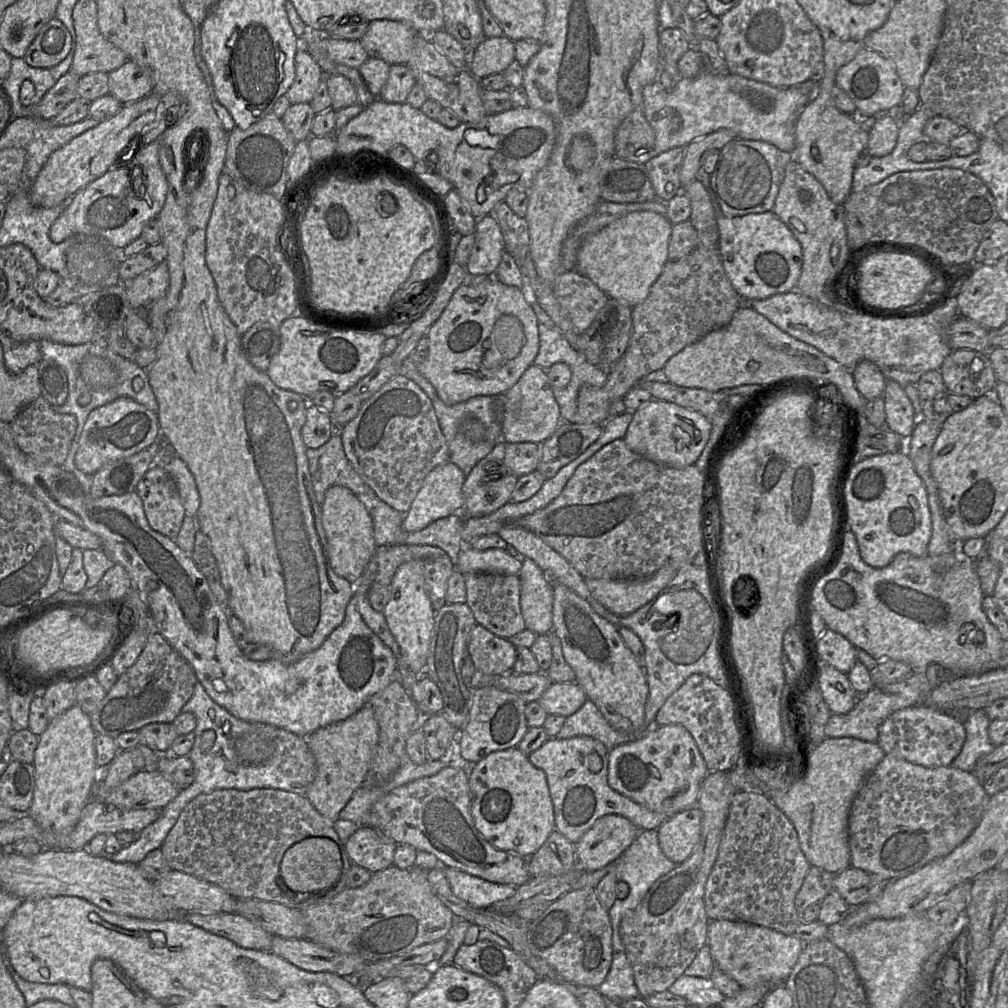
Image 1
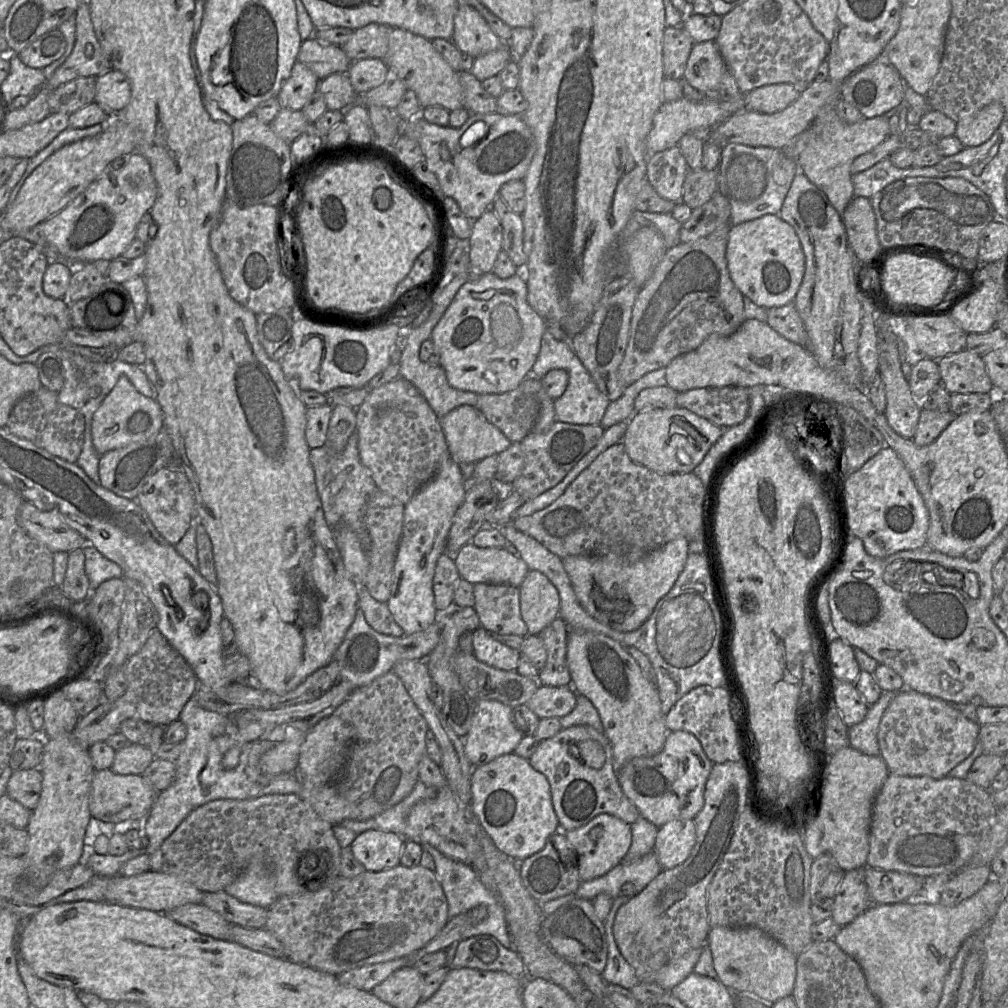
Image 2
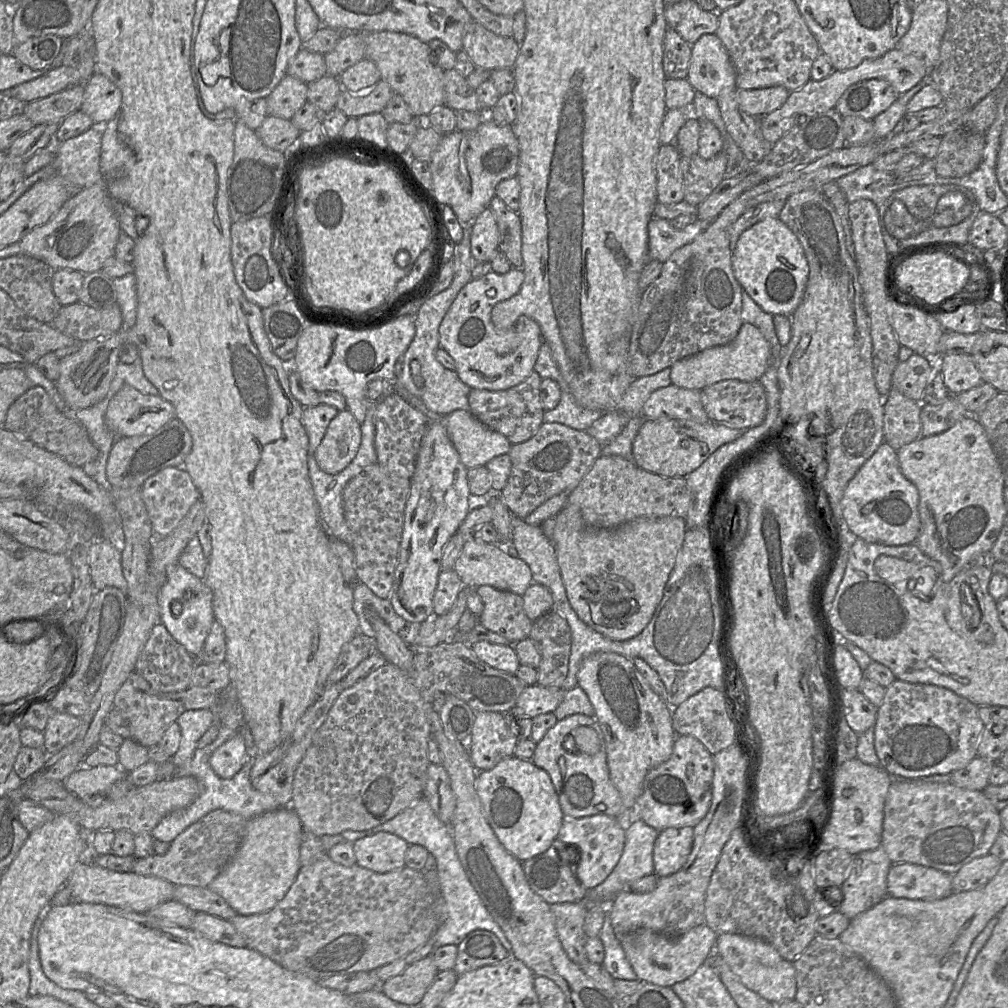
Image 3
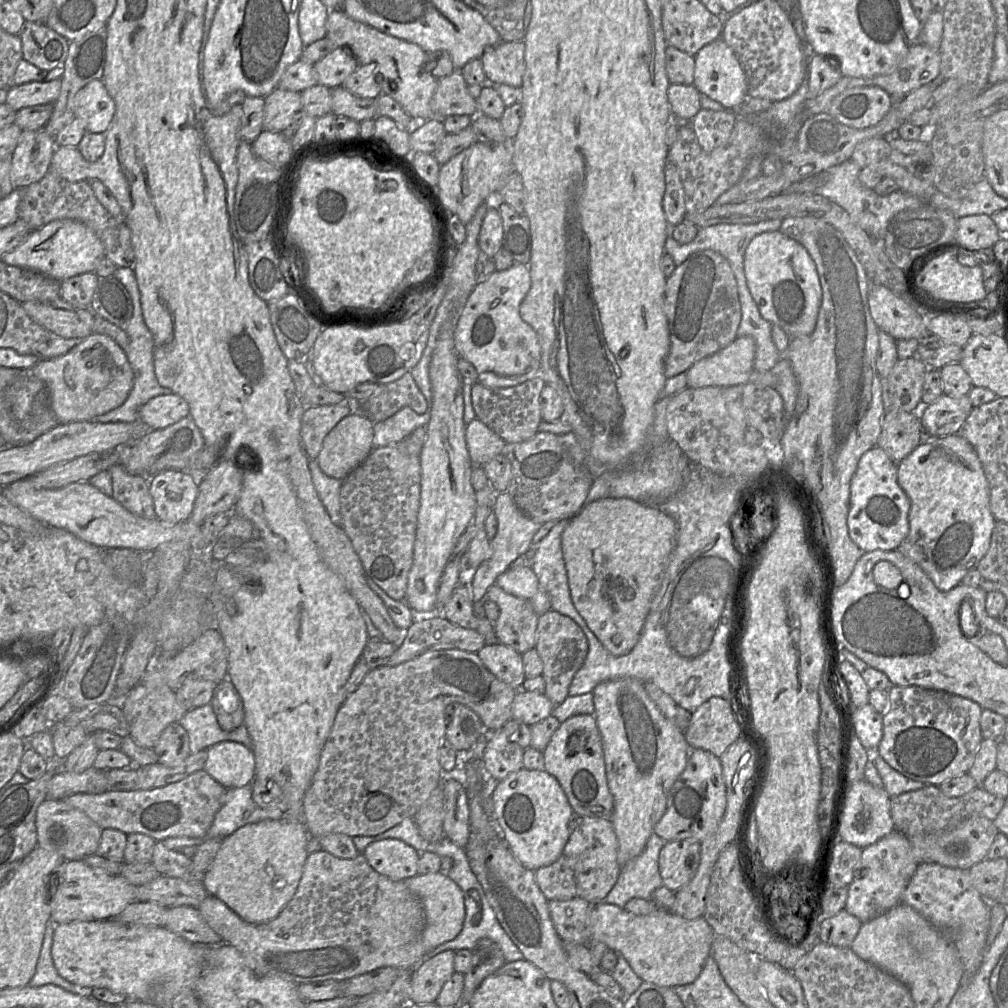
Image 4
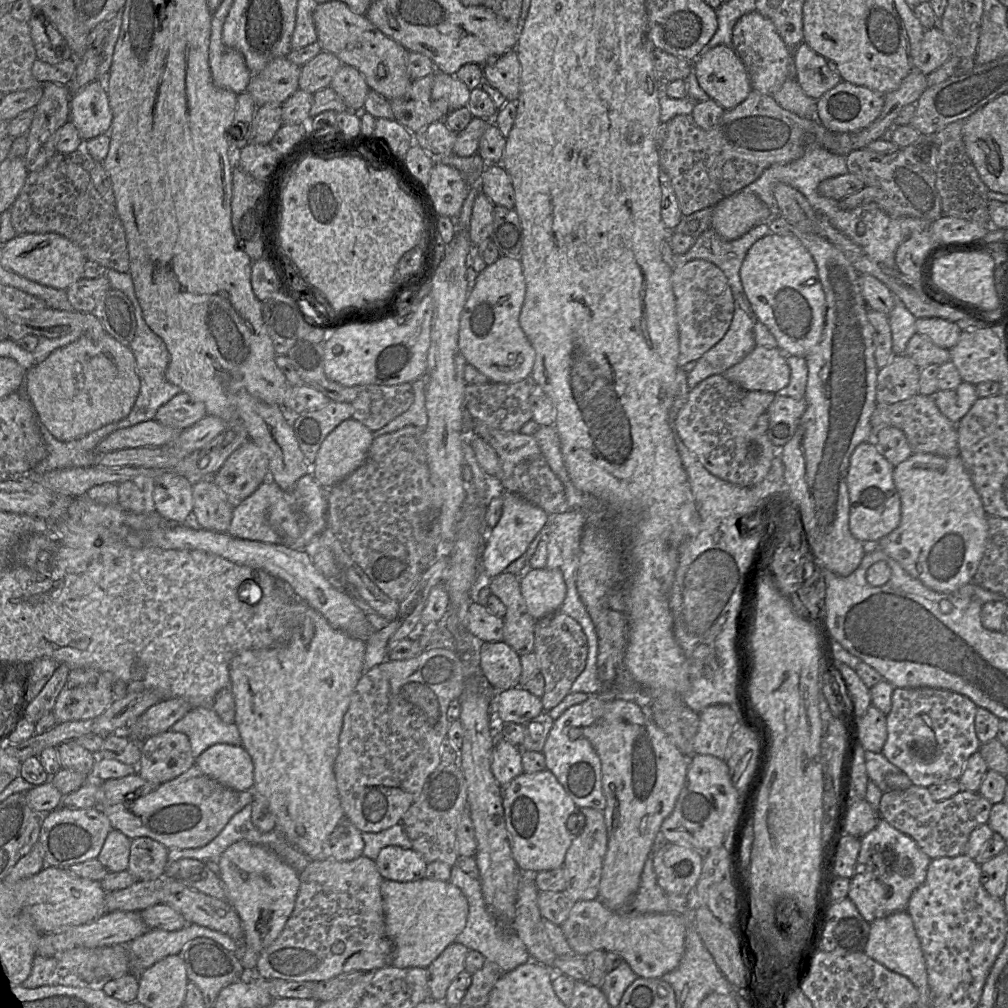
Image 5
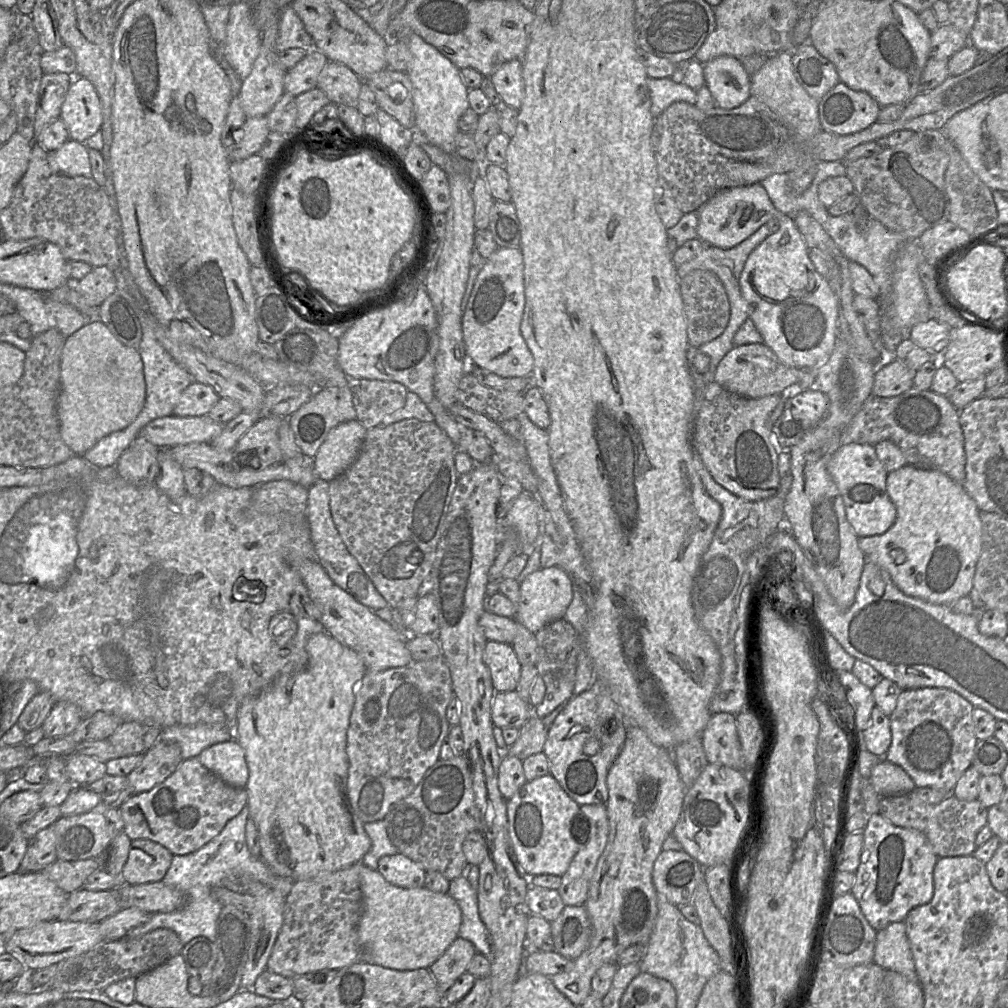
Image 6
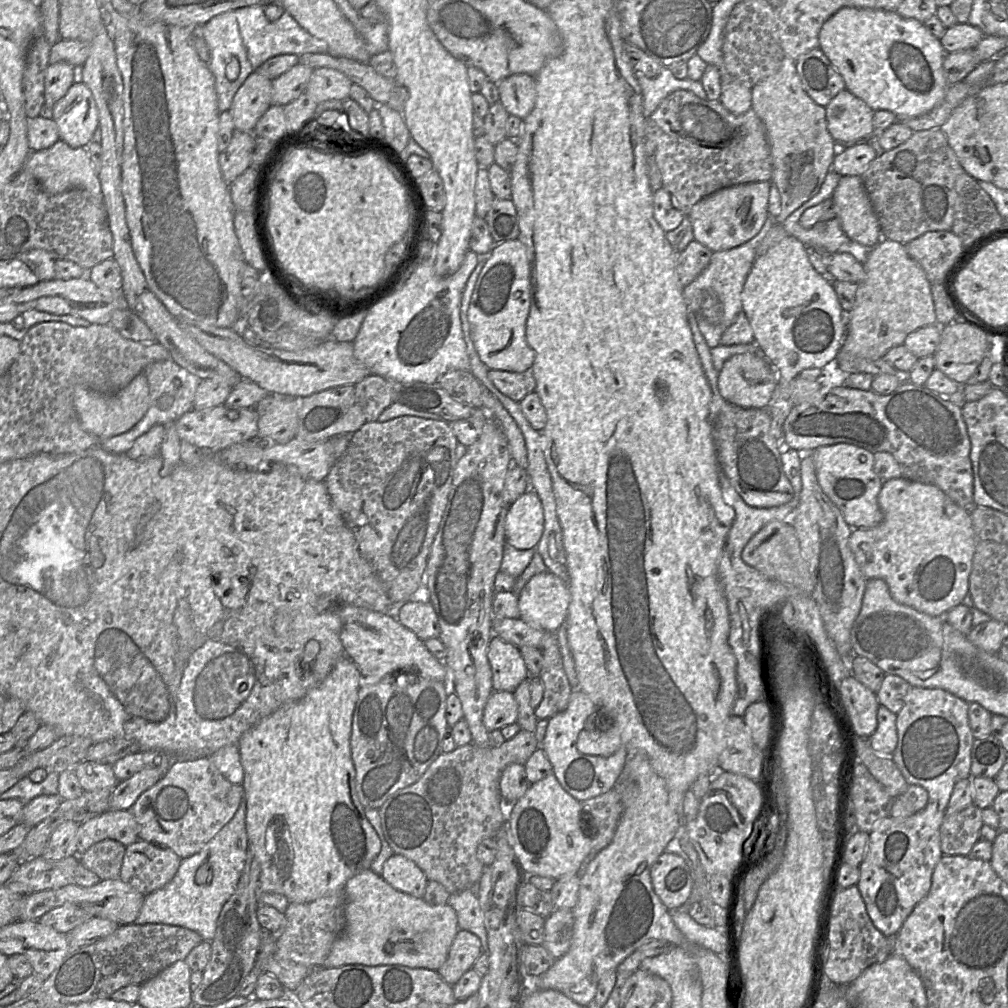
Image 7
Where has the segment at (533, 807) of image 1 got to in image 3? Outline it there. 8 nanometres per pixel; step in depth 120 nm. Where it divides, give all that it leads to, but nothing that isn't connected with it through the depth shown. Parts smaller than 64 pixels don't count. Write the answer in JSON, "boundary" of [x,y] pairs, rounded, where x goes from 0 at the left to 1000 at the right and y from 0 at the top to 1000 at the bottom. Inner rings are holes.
{"boundary":[[[508,750],[498,754],[487,764],[474,766],[472,784],[480,808],[491,828],[499,840],[513,853],[520,855],[542,845],[553,831],[560,813],[554,789],[545,768],[533,761],[528,754]]]}

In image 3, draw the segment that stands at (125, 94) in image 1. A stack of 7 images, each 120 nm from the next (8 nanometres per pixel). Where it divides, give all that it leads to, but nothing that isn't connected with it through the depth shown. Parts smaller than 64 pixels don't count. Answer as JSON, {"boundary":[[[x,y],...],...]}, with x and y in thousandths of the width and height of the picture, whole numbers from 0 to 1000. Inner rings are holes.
{"boundary":[[[96,70],[84,81],[83,87],[79,109],[91,118],[93,125],[102,125],[111,119],[121,102],[119,88]]]}

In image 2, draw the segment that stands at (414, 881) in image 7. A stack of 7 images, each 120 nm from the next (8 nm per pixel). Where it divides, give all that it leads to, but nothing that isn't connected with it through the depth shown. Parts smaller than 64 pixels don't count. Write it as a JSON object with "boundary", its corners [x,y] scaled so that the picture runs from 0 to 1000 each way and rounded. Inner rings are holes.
{"boundary":[[[367,822],[355,827],[346,841],[363,864],[379,864],[397,858],[401,834],[391,825]]]}

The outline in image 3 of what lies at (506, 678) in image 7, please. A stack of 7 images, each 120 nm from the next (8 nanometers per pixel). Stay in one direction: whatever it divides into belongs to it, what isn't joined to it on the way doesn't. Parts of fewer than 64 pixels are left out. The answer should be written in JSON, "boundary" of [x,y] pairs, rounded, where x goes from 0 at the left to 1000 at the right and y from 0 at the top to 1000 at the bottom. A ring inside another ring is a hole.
{"boundary":[[[474,636],[467,641],[472,651],[483,660],[511,670],[516,657],[508,639],[496,640],[483,636]]]}

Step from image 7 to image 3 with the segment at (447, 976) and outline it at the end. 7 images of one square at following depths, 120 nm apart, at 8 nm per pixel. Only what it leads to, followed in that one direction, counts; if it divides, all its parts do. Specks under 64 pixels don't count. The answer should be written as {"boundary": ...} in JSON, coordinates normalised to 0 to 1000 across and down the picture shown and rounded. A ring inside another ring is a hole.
{"boundary":[[[429,947],[424,948],[391,968],[375,980],[388,992],[415,998],[435,966]]]}

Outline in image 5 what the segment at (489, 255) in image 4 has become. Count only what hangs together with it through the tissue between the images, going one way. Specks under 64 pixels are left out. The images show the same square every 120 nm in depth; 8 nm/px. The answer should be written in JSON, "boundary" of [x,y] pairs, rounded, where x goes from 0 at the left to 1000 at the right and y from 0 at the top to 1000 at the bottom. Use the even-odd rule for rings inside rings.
{"boundary":[[[476,189],[469,202],[465,224],[465,237],[469,244],[487,236],[489,230],[490,202]]]}

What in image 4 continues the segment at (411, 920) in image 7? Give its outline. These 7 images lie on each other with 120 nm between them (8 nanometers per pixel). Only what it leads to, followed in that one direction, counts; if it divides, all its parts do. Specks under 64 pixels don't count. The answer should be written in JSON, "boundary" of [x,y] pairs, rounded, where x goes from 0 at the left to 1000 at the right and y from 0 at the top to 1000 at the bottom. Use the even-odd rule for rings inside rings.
{"boundary":[[[438,865],[414,867],[400,873],[404,881],[416,892],[420,900],[422,917],[418,926],[421,944],[449,933],[459,921],[461,912],[460,888],[456,880]]]}

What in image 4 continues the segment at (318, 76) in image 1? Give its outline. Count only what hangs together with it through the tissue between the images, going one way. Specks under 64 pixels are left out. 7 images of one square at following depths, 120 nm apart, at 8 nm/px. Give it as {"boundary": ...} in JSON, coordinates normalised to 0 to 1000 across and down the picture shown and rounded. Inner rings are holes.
{"boundary":[[[272,88],[262,97],[261,129],[281,131],[292,121],[299,108],[297,91]]]}

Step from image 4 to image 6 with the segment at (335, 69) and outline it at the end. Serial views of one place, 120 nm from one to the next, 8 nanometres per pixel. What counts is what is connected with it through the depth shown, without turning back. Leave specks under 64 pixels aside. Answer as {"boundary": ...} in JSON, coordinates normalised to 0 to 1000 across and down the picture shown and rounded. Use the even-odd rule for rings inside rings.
{"boundary":[[[308,50],[299,61],[284,71],[283,91],[294,96],[314,86],[315,75],[325,62],[325,58],[319,52]]]}

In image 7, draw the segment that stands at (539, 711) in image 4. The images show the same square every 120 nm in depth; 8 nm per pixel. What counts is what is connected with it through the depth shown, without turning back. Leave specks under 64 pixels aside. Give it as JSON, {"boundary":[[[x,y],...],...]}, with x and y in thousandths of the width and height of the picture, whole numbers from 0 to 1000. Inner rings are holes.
{"boundary":[[[489,686],[479,707],[479,717],[484,726],[513,717],[514,698],[508,687]]]}

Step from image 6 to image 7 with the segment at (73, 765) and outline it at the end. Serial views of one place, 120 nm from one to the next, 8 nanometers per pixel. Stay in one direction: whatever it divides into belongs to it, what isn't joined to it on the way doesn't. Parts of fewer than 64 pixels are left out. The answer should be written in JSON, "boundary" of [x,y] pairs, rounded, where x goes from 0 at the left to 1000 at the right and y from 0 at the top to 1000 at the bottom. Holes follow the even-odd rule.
{"boundary":[[[83,754],[75,759],[72,764],[83,785],[113,783],[118,777],[111,759],[108,758]]]}

